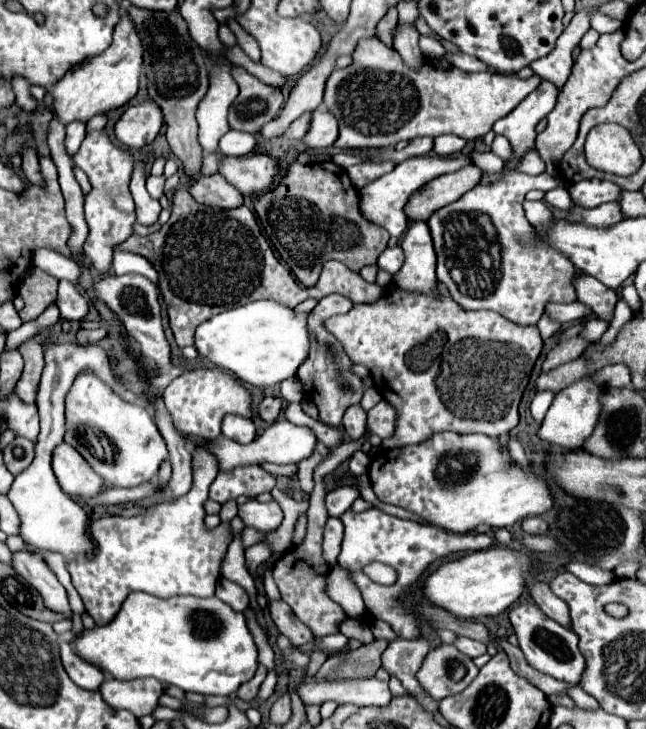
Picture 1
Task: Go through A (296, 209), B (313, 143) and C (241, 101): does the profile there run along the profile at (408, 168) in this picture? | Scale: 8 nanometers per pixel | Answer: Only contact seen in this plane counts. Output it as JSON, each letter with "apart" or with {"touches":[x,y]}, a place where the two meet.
{"A":{"touches":[366,217]},"B":"apart","C":"apart"}

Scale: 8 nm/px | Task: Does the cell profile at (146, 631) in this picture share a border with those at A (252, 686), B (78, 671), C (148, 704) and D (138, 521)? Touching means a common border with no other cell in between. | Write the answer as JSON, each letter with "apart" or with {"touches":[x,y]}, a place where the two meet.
{"A":{"touches":[249,680]},"B":{"touches":[87,660]},"C":{"touches":[136,678]},"D":{"touches":[155,596]}}

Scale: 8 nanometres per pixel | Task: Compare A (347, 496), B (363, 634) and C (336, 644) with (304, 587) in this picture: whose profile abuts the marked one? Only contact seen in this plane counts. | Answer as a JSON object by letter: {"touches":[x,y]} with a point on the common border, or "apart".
{"A":{"touches":[325,504]},"B":{"touches":[340,622]},"C":{"touches":[327,635]}}

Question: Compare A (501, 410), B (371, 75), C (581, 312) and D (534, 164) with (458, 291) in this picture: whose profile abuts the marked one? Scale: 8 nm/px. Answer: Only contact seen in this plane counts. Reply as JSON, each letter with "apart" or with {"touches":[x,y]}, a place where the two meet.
{"A":{"touches":[482,309]},"B":{"touches":[516,106]},"C":{"touches":[558,302]},"D":{"touches":[526,172]}}

